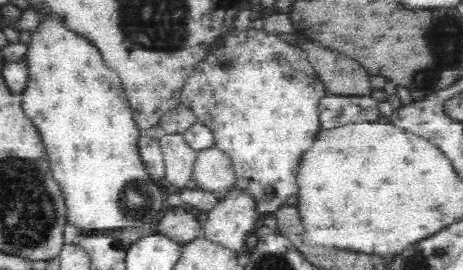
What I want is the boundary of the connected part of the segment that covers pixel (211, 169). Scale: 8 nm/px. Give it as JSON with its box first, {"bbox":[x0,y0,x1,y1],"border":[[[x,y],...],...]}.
{"bbox":[191,146,235,192],"border":[[[216,146],[197,151],[191,180],[198,185],[197,189],[208,192],[229,191],[235,184],[231,158]]]}

